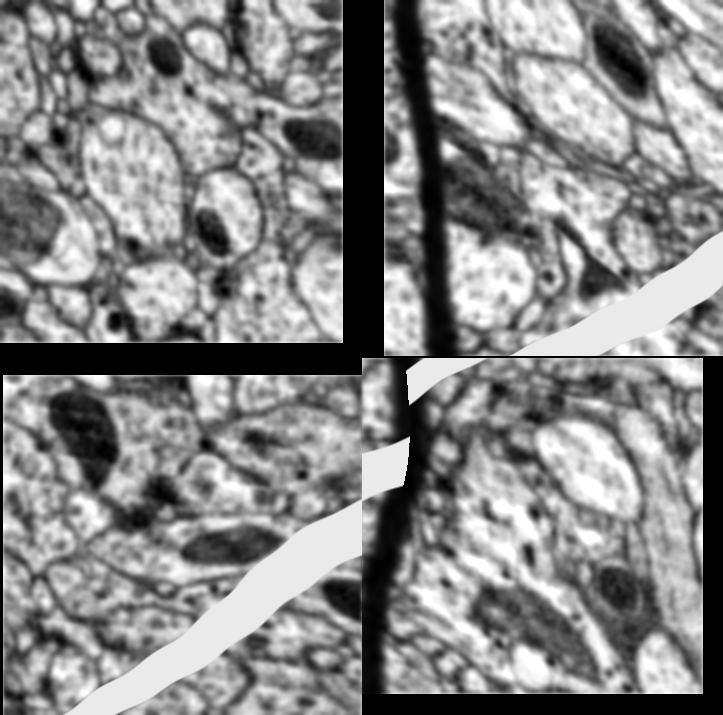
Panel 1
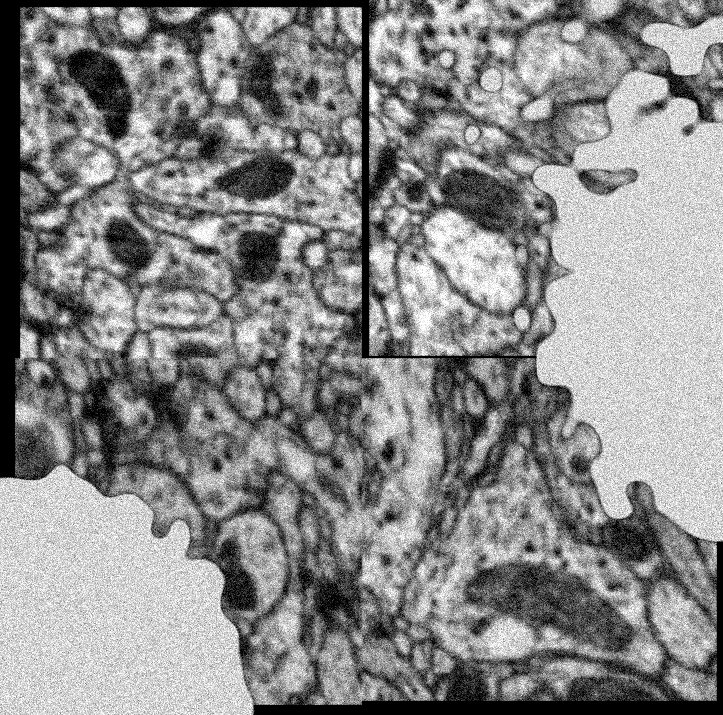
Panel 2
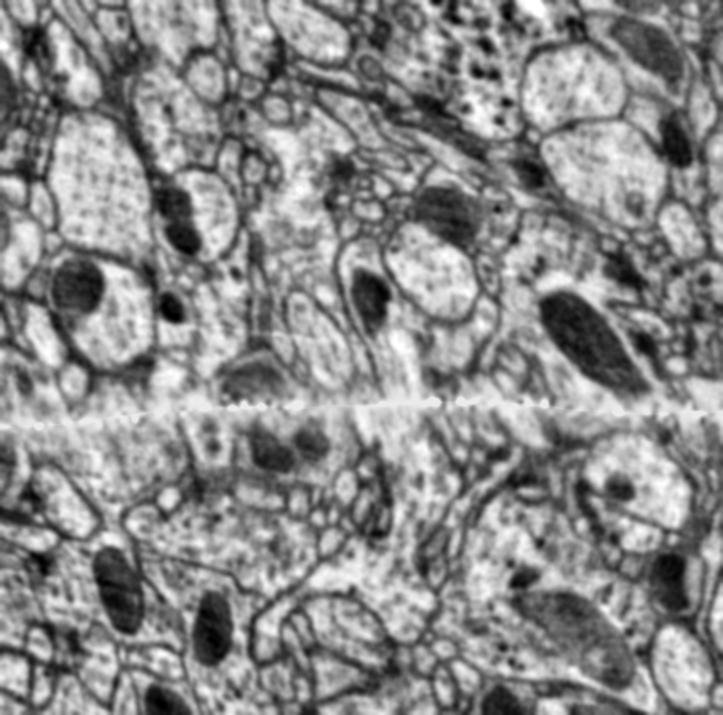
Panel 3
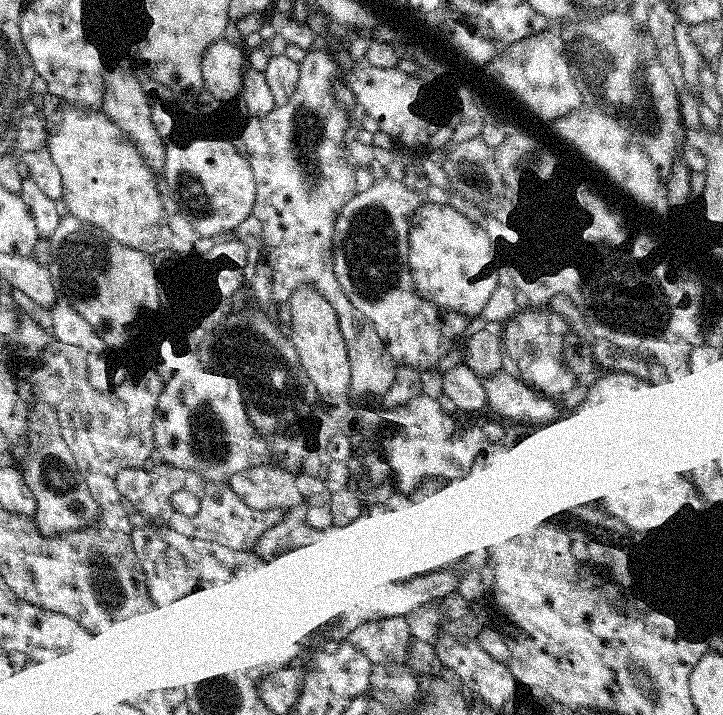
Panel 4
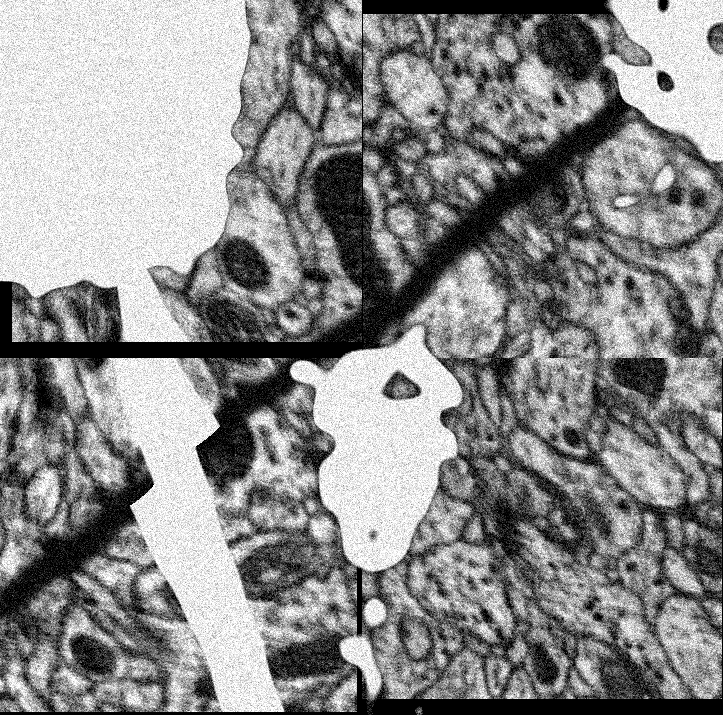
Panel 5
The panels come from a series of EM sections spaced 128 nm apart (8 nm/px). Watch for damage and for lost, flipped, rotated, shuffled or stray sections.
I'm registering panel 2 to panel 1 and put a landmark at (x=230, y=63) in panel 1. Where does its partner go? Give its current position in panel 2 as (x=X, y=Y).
(x=259, y=391)

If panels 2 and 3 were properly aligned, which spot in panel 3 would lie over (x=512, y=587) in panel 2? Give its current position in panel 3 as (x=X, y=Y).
(x=531, y=607)

